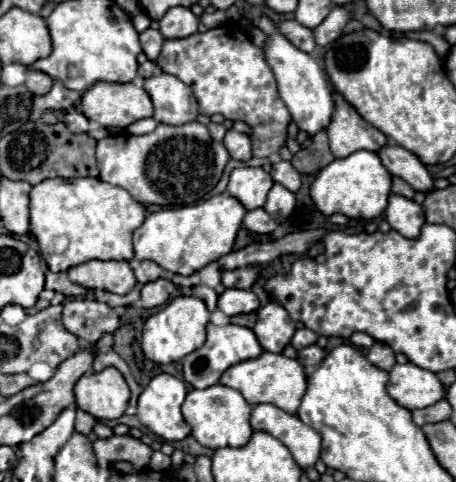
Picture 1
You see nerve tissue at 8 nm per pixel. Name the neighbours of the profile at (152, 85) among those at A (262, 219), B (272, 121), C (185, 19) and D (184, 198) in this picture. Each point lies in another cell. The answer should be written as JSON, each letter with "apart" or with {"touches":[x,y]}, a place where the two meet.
{"A":"apart","B":{"touches":[185,84]},"C":"apart","D":{"touches":[176,125]}}

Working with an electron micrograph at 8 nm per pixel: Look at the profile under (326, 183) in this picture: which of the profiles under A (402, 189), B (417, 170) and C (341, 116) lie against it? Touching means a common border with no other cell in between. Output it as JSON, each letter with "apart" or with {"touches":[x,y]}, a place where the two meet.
{"A":{"touches":[391,185]},"B":{"touches":[383,165]},"C":{"touches":[354,152]}}

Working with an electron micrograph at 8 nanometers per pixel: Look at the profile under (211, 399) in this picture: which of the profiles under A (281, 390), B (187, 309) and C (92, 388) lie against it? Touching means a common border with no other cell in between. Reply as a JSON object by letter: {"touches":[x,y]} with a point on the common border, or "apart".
{"A":{"touches":[236,390]},"B":"apart","C":"apart"}

